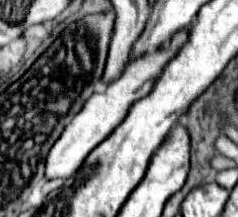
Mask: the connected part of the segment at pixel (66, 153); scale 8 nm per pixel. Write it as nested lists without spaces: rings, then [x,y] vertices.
[[[182,30],[182,34],[178,34],[178,38],[174,38],[174,42],[170,42],[170,46],[166,46],[166,50],[158,50],[158,54],[146,54],[146,58],[138,58],[138,62],[134,62],[134,66],[128,66],[118,80],[114,80],[112,84],[106,86],[106,90],[94,92],[86,100],[86,106],[82,106],[82,110],[74,116],[74,122],[70,122],[70,126],[66,126],[62,136],[52,146],[48,158],[46,158],[46,180],[70,178],[82,166],[84,158],[102,140],[106,140],[116,126],[122,124],[122,120],[126,118],[134,100],[150,94],[150,90],[154,88],[154,78],[158,78],[158,70],[162,70],[162,66],[166,66],[166,58],[170,58],[170,54],[174,54],[174,50],[178,50],[178,42],[182,42],[182,38],[186,38],[186,30]]]

